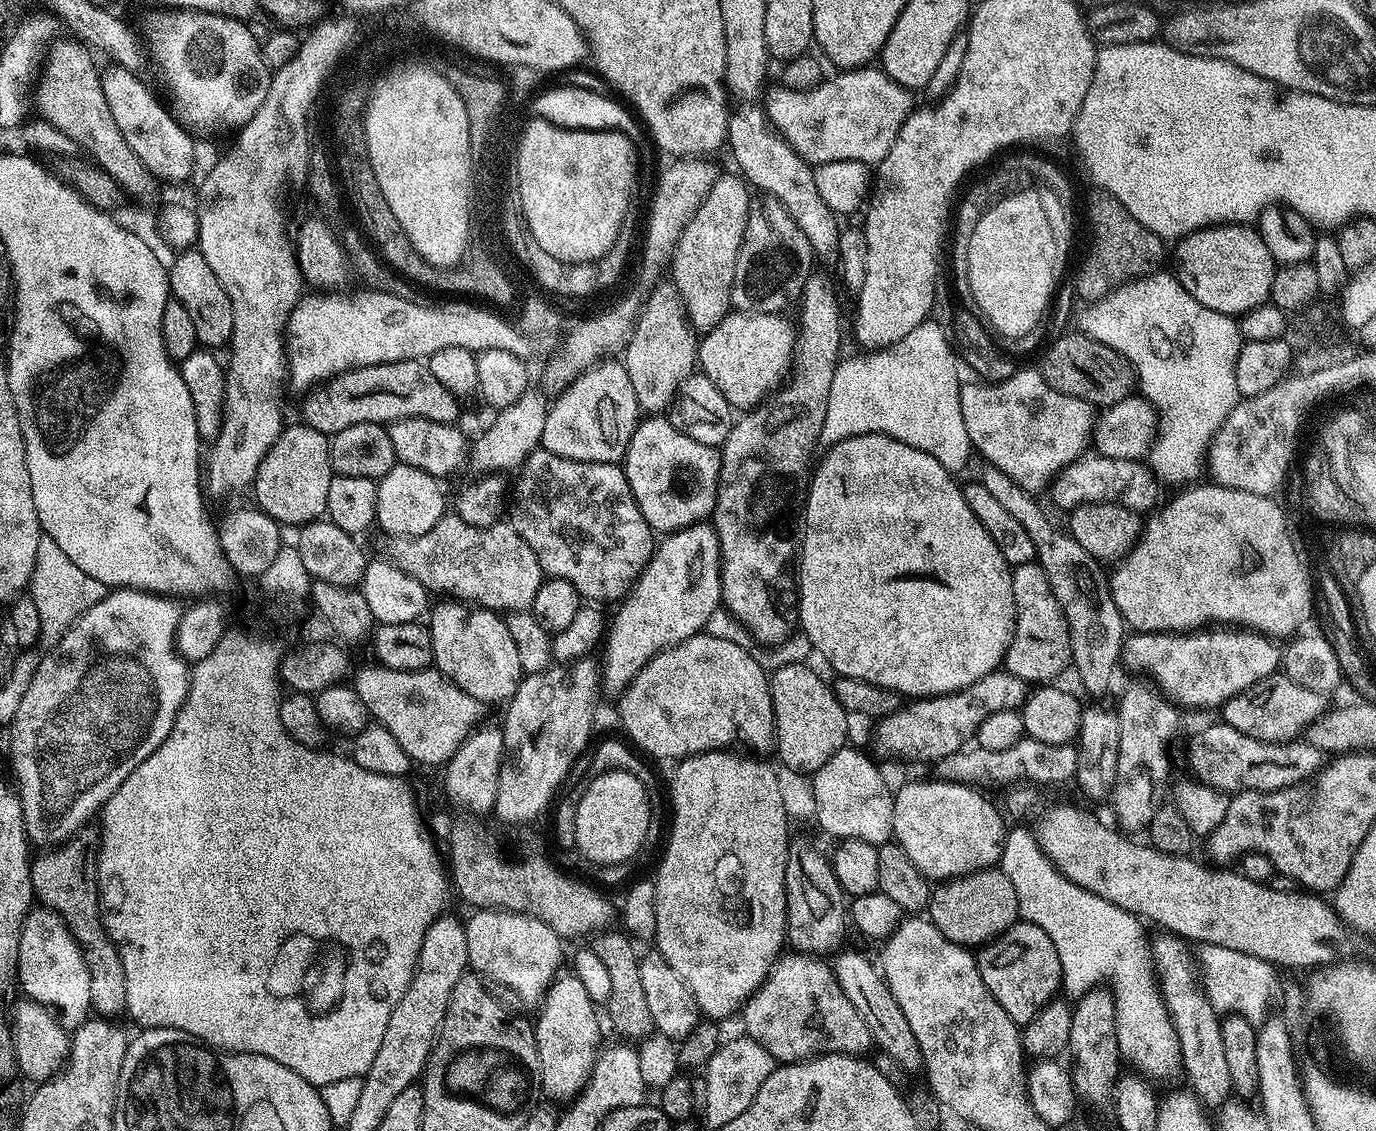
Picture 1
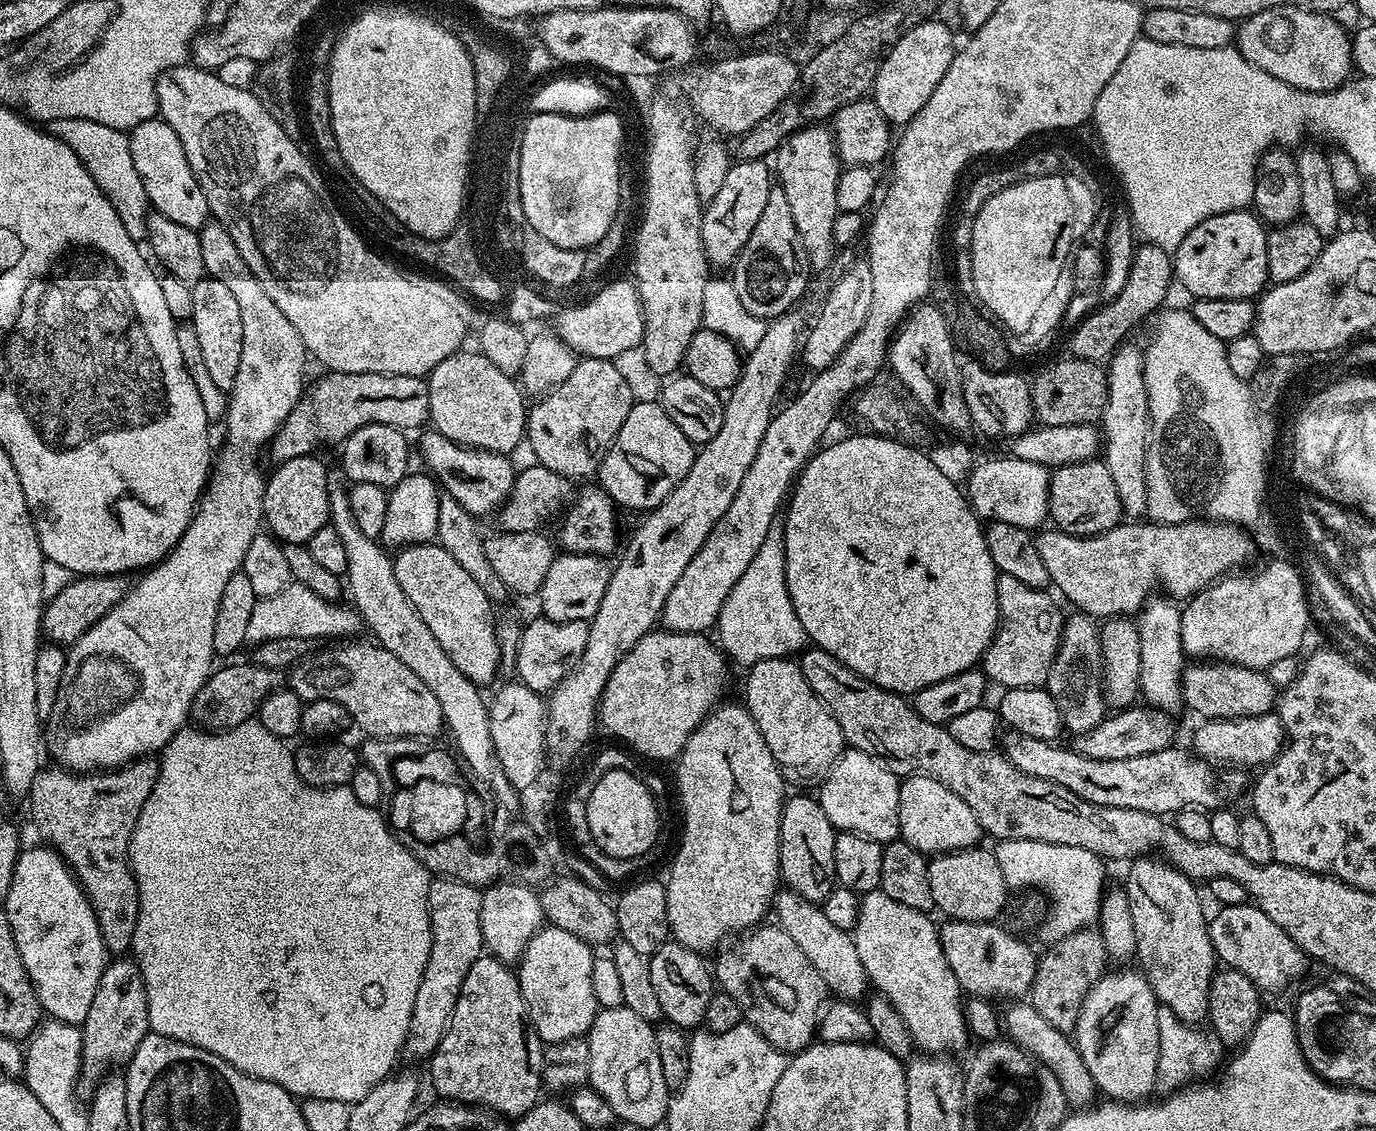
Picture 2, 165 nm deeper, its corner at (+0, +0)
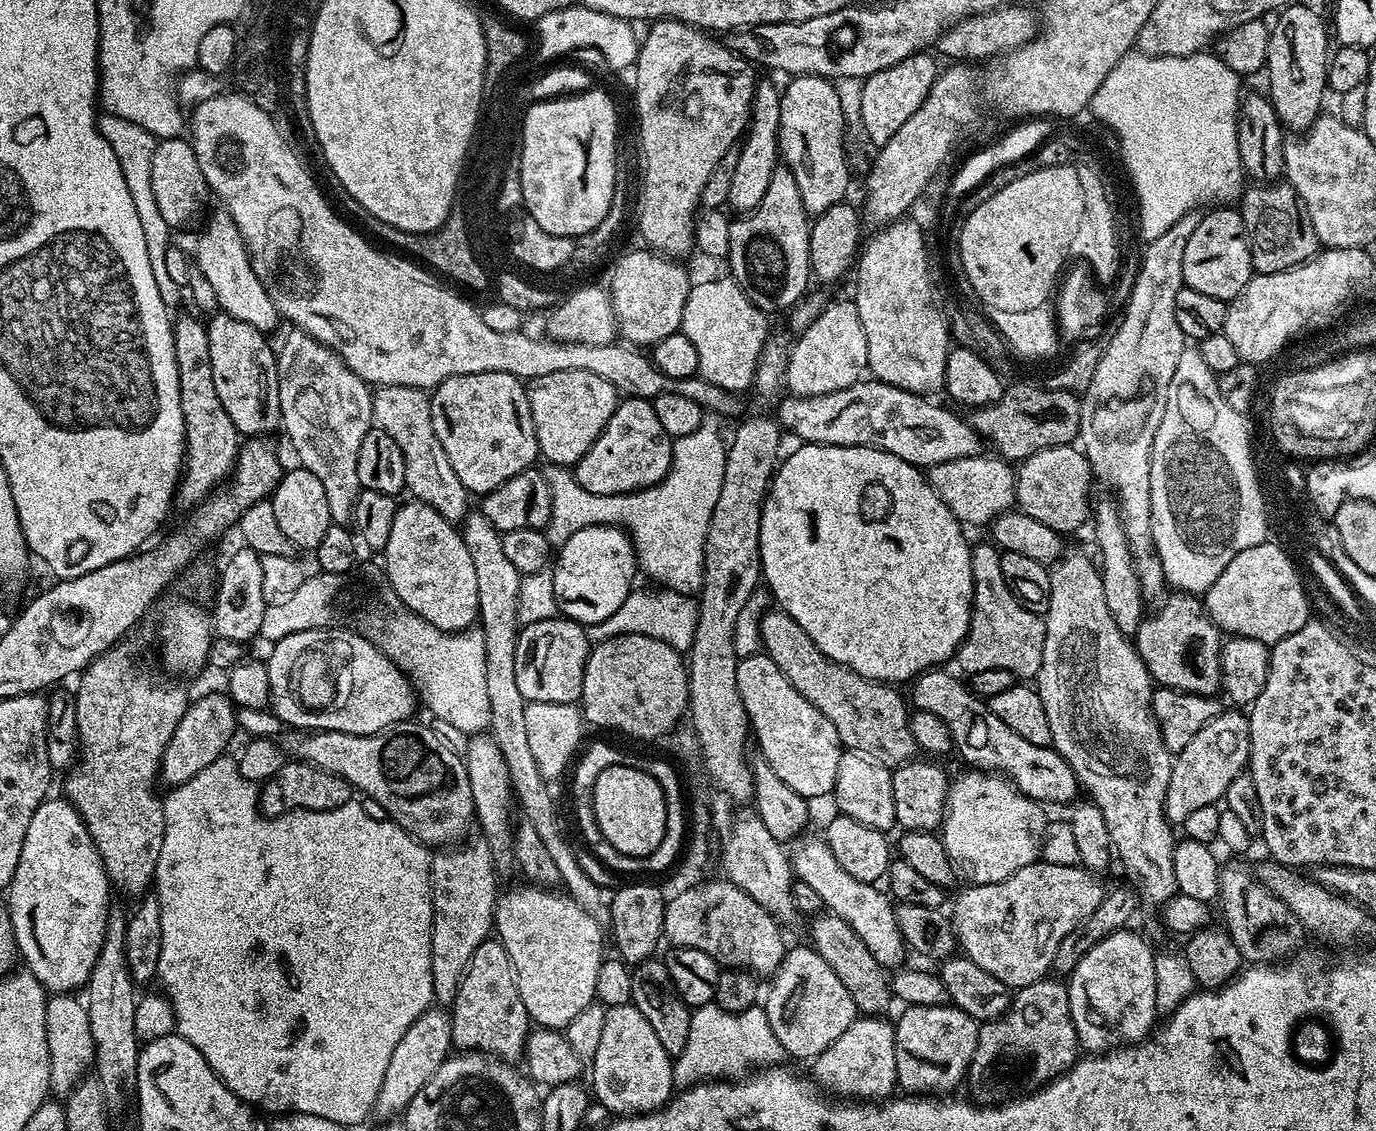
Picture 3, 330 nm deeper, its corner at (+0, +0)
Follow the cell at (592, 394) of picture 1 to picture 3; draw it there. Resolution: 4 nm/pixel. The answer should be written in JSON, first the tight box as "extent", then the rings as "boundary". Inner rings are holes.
{"extent":[527,370,618,466],"boundary":[[[558,370],[527,381],[530,414],[534,418],[534,434],[538,438],[540,456],[549,465],[575,466],[604,433],[610,414],[618,403],[616,387],[590,370]]]}

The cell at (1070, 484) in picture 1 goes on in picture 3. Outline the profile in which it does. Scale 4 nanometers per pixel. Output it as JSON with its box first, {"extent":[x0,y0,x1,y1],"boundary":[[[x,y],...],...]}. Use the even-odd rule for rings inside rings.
{"extent":[930,455,1016,525],"boundary":[[[995,455],[967,456],[950,462],[935,464],[930,470],[930,483],[955,514],[961,525],[991,525],[1003,512],[1009,511],[1016,502],[1016,473],[1013,465]]]}

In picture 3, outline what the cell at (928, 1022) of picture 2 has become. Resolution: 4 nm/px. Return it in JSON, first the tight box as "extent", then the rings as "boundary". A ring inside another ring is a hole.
{"extent":[790,835,905,970],"boundary":[[[819,835],[802,837],[790,848],[790,859],[793,877],[808,883],[818,893],[818,898],[822,898],[825,909],[831,915],[854,926],[854,934],[866,942],[870,954],[874,954],[874,958],[878,958],[885,969],[892,970],[905,963],[904,936],[900,933],[896,909],[887,891],[879,892],[876,884],[858,882],[858,878],[846,874],[846,870],[842,870],[842,865],[834,859],[834,854],[830,854],[830,846]]]}

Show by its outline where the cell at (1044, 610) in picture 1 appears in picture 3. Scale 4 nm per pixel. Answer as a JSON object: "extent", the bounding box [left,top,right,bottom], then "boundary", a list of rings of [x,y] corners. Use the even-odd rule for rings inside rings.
{"extent":[954,542,1046,682],"boundary":[[[991,542],[972,548],[972,621],[954,660],[960,663],[961,673],[1010,670],[1010,674],[1028,682],[1042,666],[1042,650],[1046,646],[1044,616],[1031,612],[1006,586],[1000,554]]]}

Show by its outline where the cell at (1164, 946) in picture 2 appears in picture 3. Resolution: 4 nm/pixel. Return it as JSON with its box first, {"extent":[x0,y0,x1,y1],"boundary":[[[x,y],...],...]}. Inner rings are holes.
{"extent":[1034,551,1178,906],"boundary":[[[1065,551],[1060,559],[1051,565],[1050,602],[1048,603],[1048,611],[1044,616],[1044,625],[1046,626],[1046,646],[1042,650],[1042,666],[1034,677],[1034,687],[1042,698],[1042,707],[1046,709],[1046,718],[1050,722],[1051,747],[1055,748],[1056,753],[1062,758],[1066,758],[1070,770],[1074,770],[1076,781],[1080,783],[1081,789],[1085,793],[1088,791],[1092,795],[1089,796],[1091,803],[1097,804],[1102,810],[1102,818],[1106,818],[1106,830],[1110,830],[1115,859],[1124,863],[1129,878],[1133,880],[1129,881],[1134,885],[1141,901],[1145,905],[1163,906],[1178,892],[1174,876],[1174,852],[1178,840],[1177,837],[1172,837],[1174,828],[1173,825],[1169,824],[1164,813],[1166,786],[1170,786],[1170,770],[1172,769],[1174,754],[1162,740],[1162,730],[1158,726],[1156,715],[1152,709],[1153,678],[1146,670],[1146,662],[1142,662],[1135,643],[1129,637],[1124,636],[1122,630],[1118,630],[1118,625],[1114,623],[1110,609],[1106,606],[1106,593],[1102,591],[1100,570],[1094,563],[1093,557],[1091,560],[1084,552]]]}

